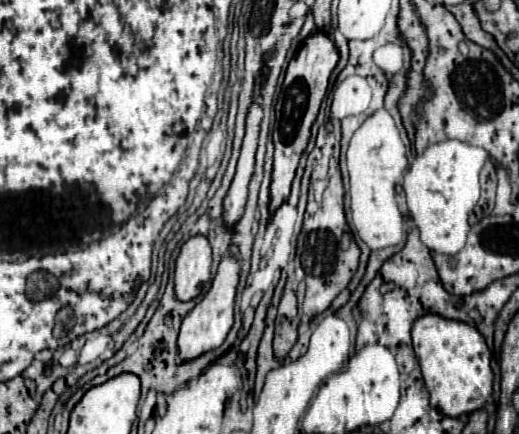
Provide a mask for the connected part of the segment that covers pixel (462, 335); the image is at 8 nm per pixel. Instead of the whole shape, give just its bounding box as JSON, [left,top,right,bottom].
[412,315,492,417]

